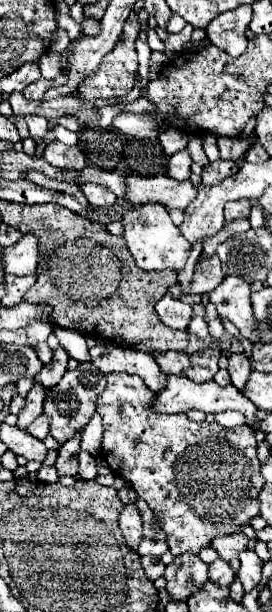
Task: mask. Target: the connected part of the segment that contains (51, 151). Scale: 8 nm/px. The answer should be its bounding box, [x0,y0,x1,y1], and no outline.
[42,140,86,170]

